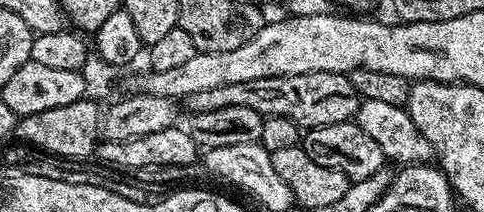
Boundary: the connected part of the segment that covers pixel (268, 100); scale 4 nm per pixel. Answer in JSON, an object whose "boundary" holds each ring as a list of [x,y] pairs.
{"boundary":[[[313,71],[305,75],[281,75],[269,79],[252,79],[249,83],[229,83],[213,91],[197,91],[189,98],[191,113],[217,111],[217,107],[253,107],[261,116],[293,119],[300,130],[316,129],[333,123],[350,121],[359,110],[360,96],[345,73]]]}

